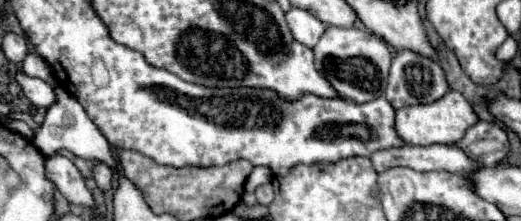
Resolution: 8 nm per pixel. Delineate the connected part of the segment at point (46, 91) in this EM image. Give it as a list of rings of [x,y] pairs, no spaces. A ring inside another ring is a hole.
[[[18,73],[16,75],[16,81],[22,85],[22,91],[24,95],[32,101],[32,105],[36,107],[52,107],[56,103],[56,95],[54,95],[54,89],[42,81],[42,79],[34,79],[34,77],[28,77],[24,73]]]

